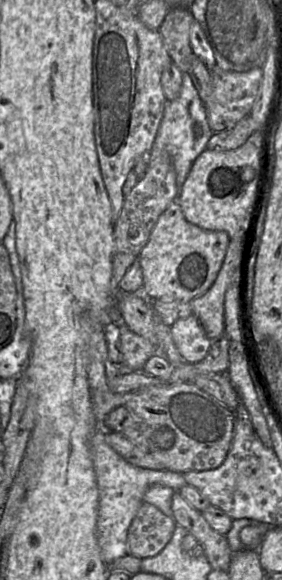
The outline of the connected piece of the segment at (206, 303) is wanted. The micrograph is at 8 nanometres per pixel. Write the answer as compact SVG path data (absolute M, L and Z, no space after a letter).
M245 230L230 238L226 255L211 287L190 301L192 314L197 317L210 340L224 332L225 294L234 271L239 267L241 243Z

